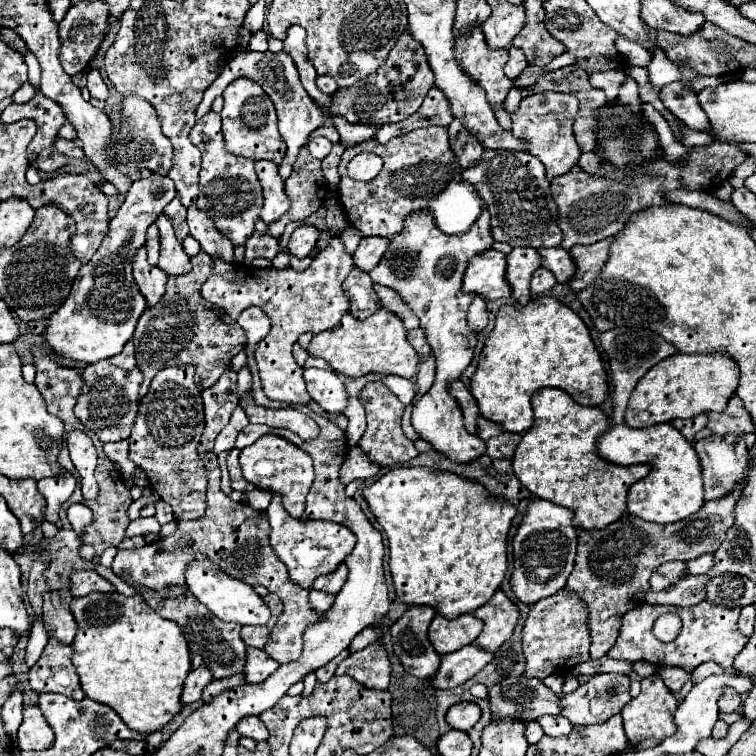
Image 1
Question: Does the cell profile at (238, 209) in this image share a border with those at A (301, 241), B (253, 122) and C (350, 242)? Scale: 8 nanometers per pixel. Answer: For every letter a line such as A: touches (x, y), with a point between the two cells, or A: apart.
A: apart
B: touches (225, 145)
C: apart

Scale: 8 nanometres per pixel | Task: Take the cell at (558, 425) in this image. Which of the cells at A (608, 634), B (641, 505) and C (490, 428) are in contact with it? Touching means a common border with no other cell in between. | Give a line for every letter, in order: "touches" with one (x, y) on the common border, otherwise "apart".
A: touches (604, 526)
B: touches (623, 465)
C: apart

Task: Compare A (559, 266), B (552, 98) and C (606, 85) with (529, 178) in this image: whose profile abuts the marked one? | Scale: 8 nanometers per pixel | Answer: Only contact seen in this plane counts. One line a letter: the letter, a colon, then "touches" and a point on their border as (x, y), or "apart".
A: touches (549, 247)
B: touches (541, 162)
C: apart

